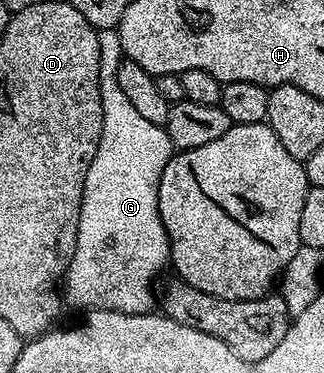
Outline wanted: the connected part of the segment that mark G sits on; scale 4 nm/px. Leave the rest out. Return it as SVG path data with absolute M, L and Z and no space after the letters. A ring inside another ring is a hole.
M118 30L99 31L99 92L103 124L101 141L97 153L85 173L85 189L81 201L81 213L77 225L77 245L73 249L73 261L69 265L61 291L75 307L87 311L116 311L130 315L146 315L156 306L157 295L151 292L155 275L168 266L171 258L171 246L165 233L165 225L159 216L157 193L159 178L165 165L171 159L173 148L169 141L166 126L141 117L135 108L121 93L119 67L124 61L121 49L121 37Z

